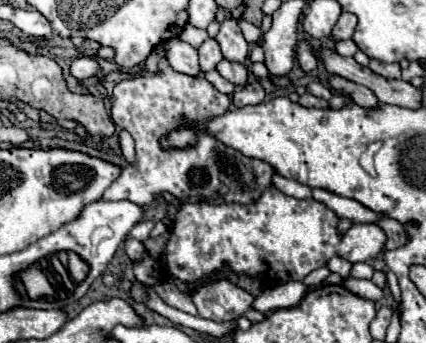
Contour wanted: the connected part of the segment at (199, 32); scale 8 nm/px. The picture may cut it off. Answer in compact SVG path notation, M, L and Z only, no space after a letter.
M186 24L179 38L198 49L199 46L206 40L206 38L208 38L208 34L206 30L198 29L190 24Z

